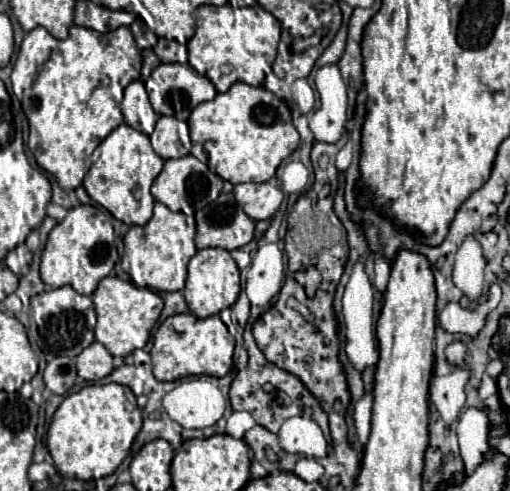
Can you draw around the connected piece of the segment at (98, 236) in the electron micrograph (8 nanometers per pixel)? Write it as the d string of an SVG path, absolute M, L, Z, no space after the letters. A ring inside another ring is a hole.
M80 205L70 209L68 215L50 231L44 245L40 263L42 281L52 289L70 285L82 295L92 295L98 283L112 273L118 261L114 237L112 223L102 209L94 205Z

